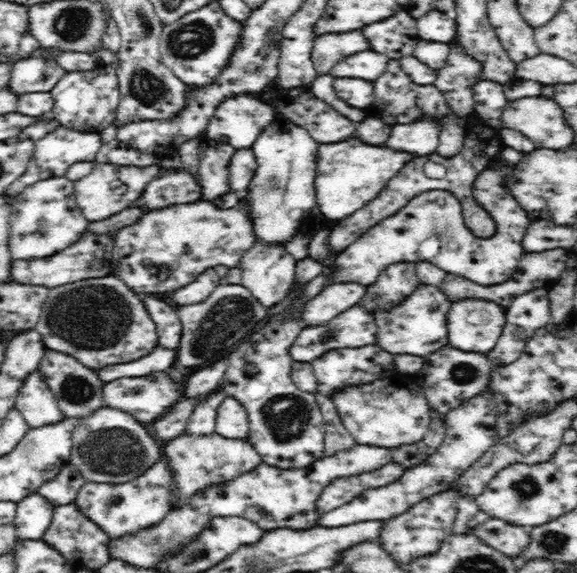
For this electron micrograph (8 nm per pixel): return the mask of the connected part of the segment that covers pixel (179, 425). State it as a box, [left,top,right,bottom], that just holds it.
[148,386,220,444]

